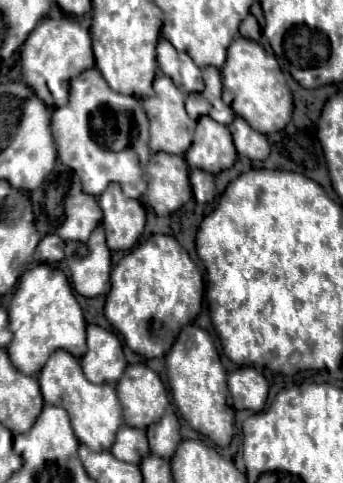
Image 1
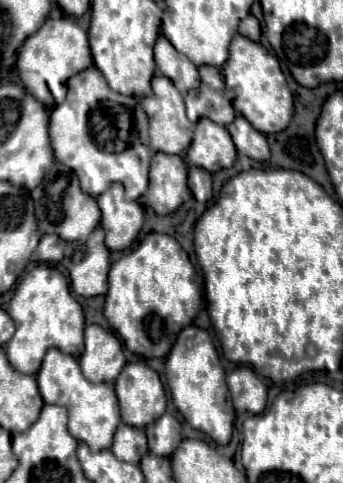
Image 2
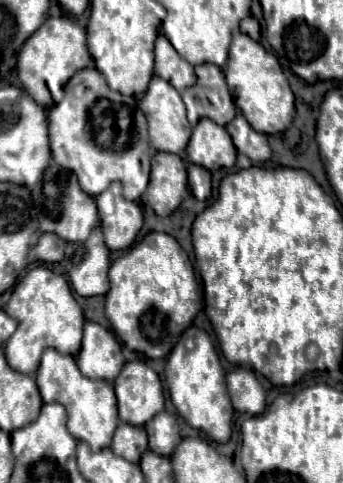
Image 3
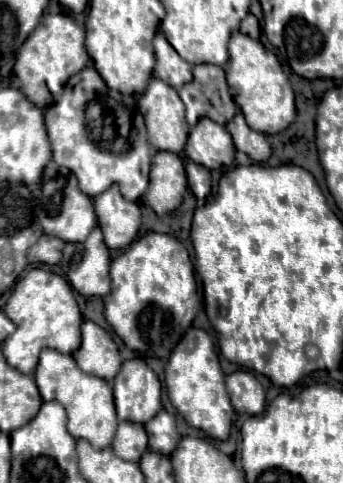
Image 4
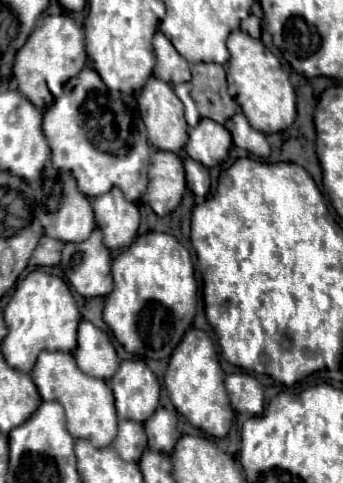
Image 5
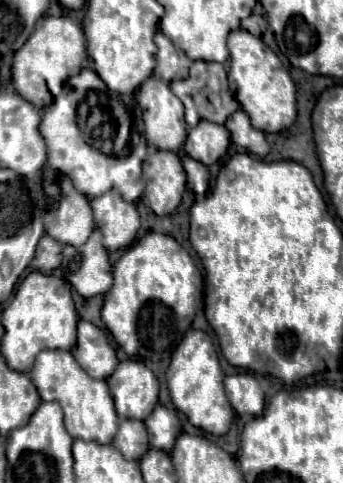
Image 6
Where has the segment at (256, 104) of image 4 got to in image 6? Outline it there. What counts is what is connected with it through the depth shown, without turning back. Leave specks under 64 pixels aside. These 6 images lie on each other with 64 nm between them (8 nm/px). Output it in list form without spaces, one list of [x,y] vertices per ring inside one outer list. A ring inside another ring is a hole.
[[[234,30],[228,36],[228,83],[230,93],[250,116],[252,126],[262,132],[280,132],[296,120],[296,86],[280,58],[264,44],[262,38],[246,30]]]

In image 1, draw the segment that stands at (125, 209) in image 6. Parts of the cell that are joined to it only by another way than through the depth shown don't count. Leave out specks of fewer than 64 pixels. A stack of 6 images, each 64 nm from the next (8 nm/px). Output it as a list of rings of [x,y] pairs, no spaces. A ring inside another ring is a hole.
[[[110,184],[98,198],[104,212],[102,226],[106,230],[106,242],[110,250],[130,250],[146,222],[146,212],[138,200],[130,200],[122,194],[120,184]]]

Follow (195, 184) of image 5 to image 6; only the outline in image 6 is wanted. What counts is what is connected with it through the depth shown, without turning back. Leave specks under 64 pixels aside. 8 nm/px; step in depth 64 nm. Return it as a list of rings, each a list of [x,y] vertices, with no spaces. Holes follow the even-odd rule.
[[[186,156],[182,160],[182,164],[184,164],[184,170],[188,174],[188,188],[194,194],[204,196],[208,190],[208,168],[204,164],[200,164],[198,160],[192,160],[190,156]]]

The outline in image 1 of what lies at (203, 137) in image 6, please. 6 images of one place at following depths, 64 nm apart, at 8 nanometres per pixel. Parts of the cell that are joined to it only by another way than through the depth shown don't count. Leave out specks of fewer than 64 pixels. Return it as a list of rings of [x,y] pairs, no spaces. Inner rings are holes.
[[[202,116],[196,126],[194,142],[186,152],[190,168],[202,168],[210,174],[218,174],[230,168],[236,160],[236,148],[232,144],[230,130],[208,116]]]

